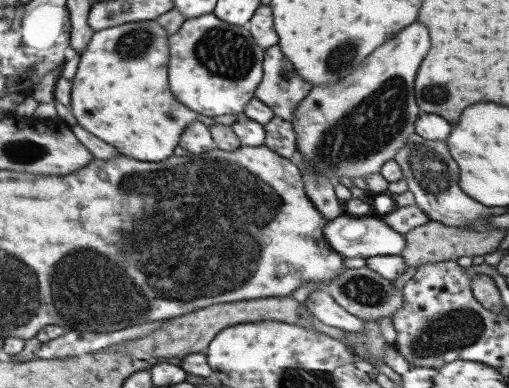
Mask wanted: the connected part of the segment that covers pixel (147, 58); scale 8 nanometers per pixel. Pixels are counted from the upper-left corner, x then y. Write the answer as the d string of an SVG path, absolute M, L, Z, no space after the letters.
M142 20L115 25L94 32L81 52L75 78L71 80L71 114L79 126L87 128L93 136L105 144L117 148L119 154L141 162L161 162L173 154L179 134L187 124L201 122L211 126L212 118L199 116L179 104L167 88L167 42L168 32L156 21Z

